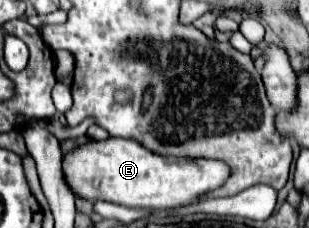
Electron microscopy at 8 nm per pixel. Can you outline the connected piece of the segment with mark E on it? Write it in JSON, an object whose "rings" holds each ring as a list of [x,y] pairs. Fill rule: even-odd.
{"rings":[[[125,138],[89,140],[69,150],[63,158],[63,176],[73,194],[85,200],[105,200],[127,208],[181,208],[195,202],[201,194],[219,188],[229,168],[217,160],[191,160],[157,156],[141,144]]]}

